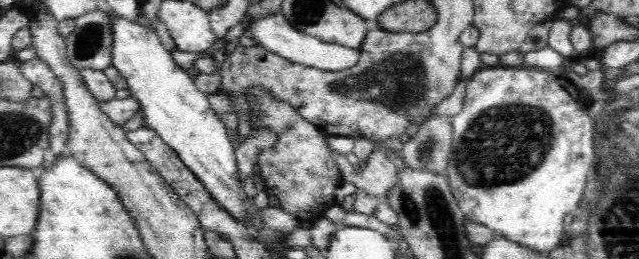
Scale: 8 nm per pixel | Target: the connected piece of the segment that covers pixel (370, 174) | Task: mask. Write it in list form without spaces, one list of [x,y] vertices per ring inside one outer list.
[[[330,146],[329,151],[334,154],[344,180],[357,185],[357,190],[377,197],[379,202],[386,202],[388,190],[398,185],[398,169],[383,151],[375,149],[358,169],[349,163],[346,156],[334,152]]]

